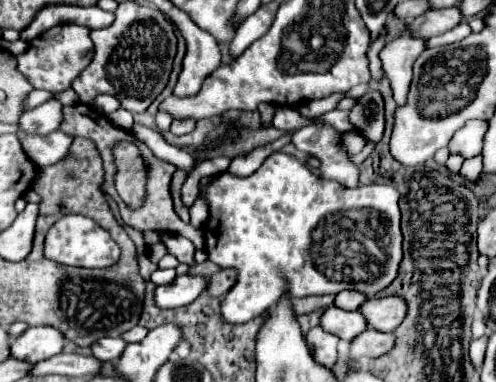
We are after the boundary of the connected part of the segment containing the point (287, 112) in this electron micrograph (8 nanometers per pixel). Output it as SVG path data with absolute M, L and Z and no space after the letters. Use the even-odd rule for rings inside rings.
M279 105L275 107L275 115L273 115L273 125L277 129L283 129L283 131L293 131L293 129L299 129L307 123L313 123L313 121L307 121L299 115L299 111L295 107L289 107L289 105Z

